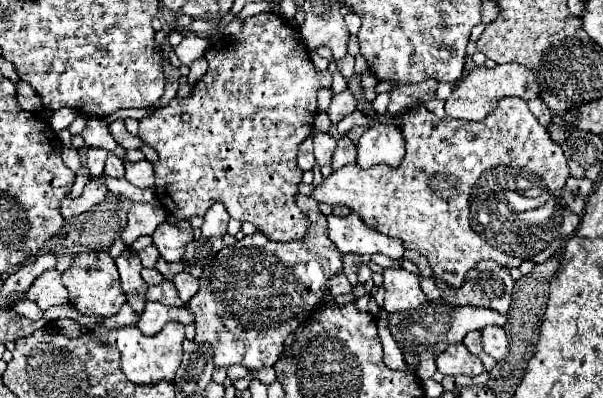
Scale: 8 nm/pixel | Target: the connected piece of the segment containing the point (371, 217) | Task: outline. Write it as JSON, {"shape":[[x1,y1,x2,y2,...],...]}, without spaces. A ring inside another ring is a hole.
{"shape":[[502,98,496,108,480,122,470,122,470,120,452,120,452,118,438,118,436,114,432,114,430,110,426,110,422,104,416,106,412,110,410,116,404,118,404,124,402,124,402,134,404,134,404,140,406,140,406,156,402,160,402,164,398,168,392,168,392,166,386,166,386,164,380,164,380,166,374,166,374,168,368,168,368,170,360,170,358,166,346,166,344,170,338,170,334,174,330,174,328,178,322,180,320,186,314,188,312,192,312,198,318,200,318,202,326,202,326,204,346,204,350,210,356,210,364,222,368,222,370,228,378,228,378,232,382,234,388,234,392,238,400,238,404,242,404,246,408,250,414,250,414,252,420,252,428,264,432,266,434,270,434,276,438,280,442,280,446,286,452,286,452,288,460,288,462,286,462,280,466,276,466,272,470,268,474,268,478,262,482,260,494,260,498,262,500,266,508,266,508,268,518,268,524,260,534,260,534,254,532,254,532,246,536,246,536,254,550,254,546,260,538,262,534,266,534,274,542,274,542,276,552,276,558,268,558,262,562,260,562,252,564,252,564,244,566,240,574,234,578,222,580,222,580,216,574,214,572,210,568,210,568,206,564,204,562,200,562,188,570,176,568,172,568,164,566,164,566,158,564,158,564,152,562,146,558,142,552,140,550,132,546,128,542,128,538,124,538,120,534,118,534,114,528,110,526,102,522,98],[500,238,510,238,506,244,500,244]]}

